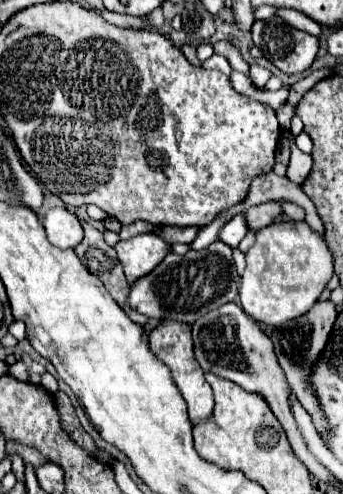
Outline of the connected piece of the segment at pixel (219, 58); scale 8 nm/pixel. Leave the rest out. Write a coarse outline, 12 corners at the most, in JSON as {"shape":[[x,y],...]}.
{"shape":[[213,55],[203,63],[205,69],[219,69],[231,77],[233,67],[223,55]]}

